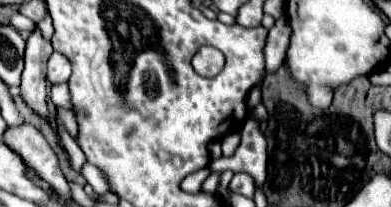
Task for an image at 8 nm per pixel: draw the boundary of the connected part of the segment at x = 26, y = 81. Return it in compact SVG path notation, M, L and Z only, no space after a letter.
M34 27L26 41L26 65L22 73L22 97L42 117L48 117L46 109L46 61L52 55L52 45L42 37L40 29Z

